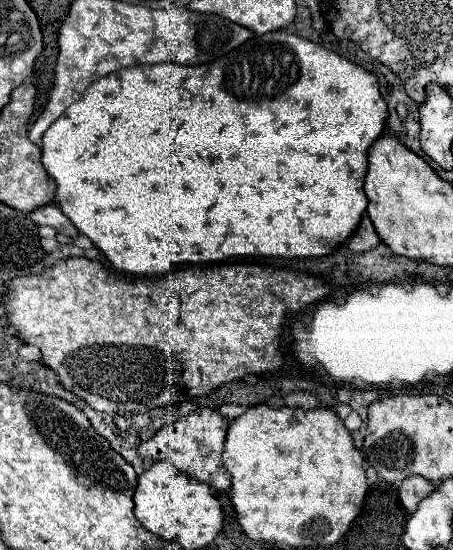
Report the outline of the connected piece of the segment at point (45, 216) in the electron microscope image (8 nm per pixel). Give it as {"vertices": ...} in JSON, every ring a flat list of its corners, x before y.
{"vertices":[[47,204,47,206,41,206,33,212,27,214,35,224,47,224,47,226,53,226,55,230,59,230,59,234,65,234,69,238,75,238,79,232,77,228,71,224,71,220,67,216,63,216,63,212,55,206,55,204]]}

